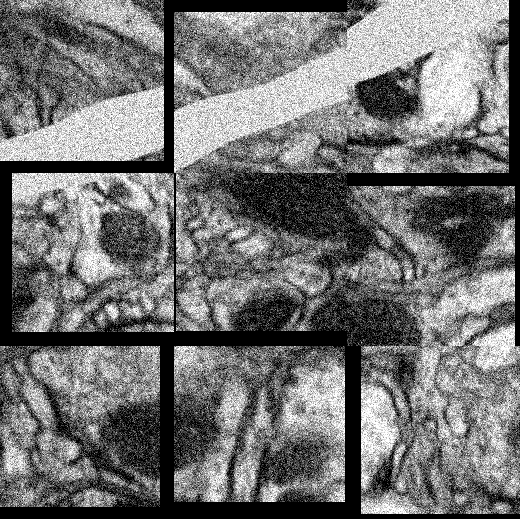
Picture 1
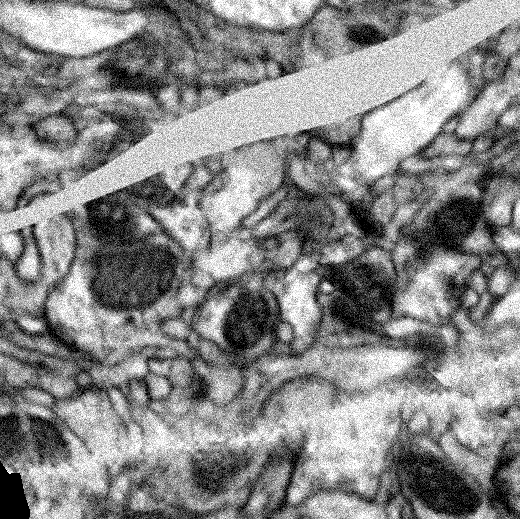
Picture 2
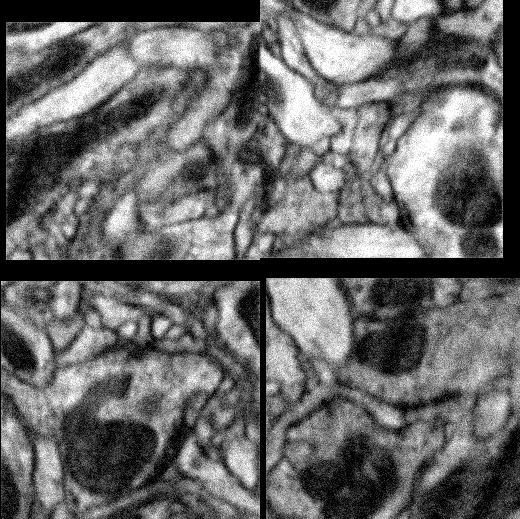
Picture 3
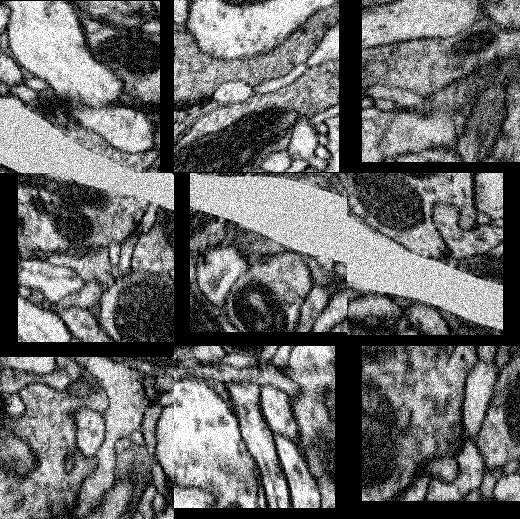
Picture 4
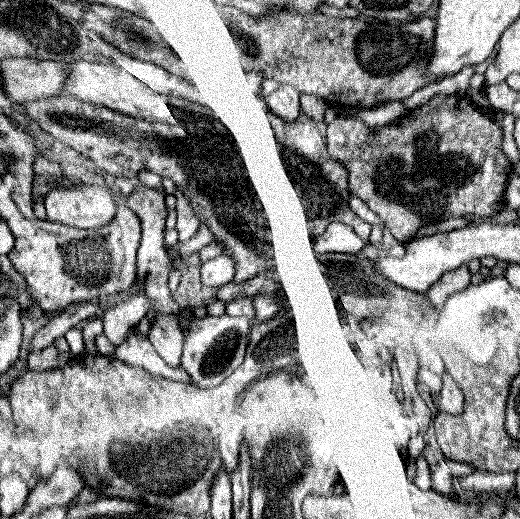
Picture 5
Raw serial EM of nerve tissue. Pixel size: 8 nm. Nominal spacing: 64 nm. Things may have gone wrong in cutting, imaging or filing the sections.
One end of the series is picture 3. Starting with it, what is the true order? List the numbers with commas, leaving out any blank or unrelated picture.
3, 5, 1, 4, 2

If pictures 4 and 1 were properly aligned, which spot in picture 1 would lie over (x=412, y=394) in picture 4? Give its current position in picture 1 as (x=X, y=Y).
(x=98, y=392)

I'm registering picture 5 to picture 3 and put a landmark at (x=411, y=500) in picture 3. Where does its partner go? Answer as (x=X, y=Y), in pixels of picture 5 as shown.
(x=356, y=195)

